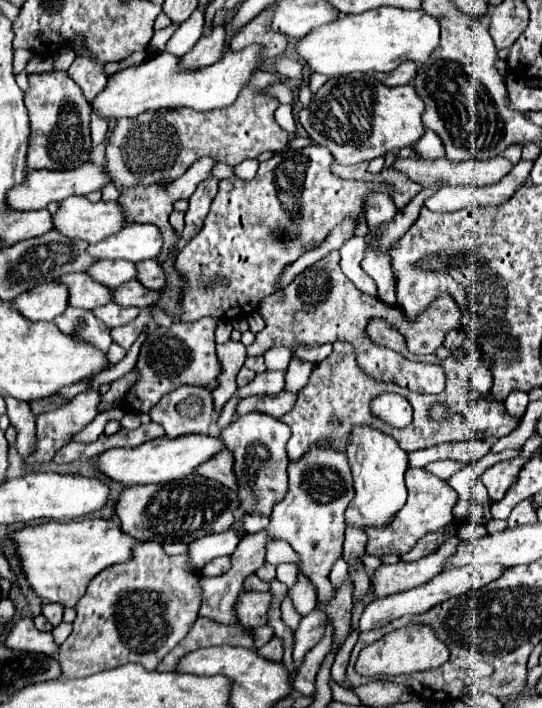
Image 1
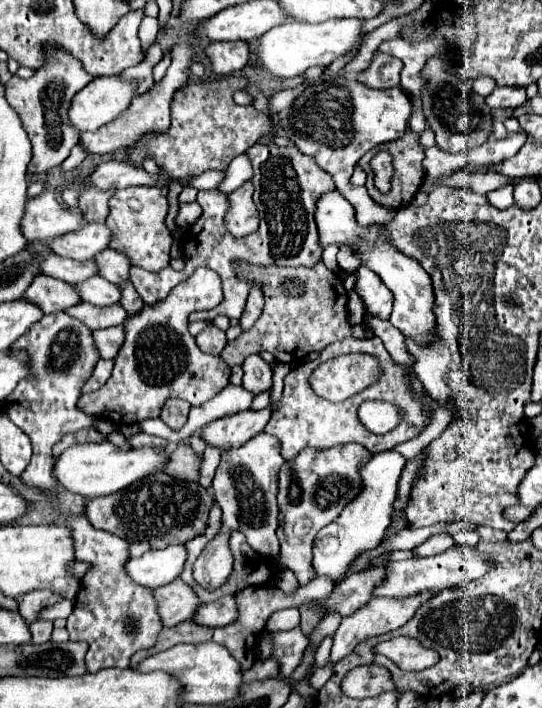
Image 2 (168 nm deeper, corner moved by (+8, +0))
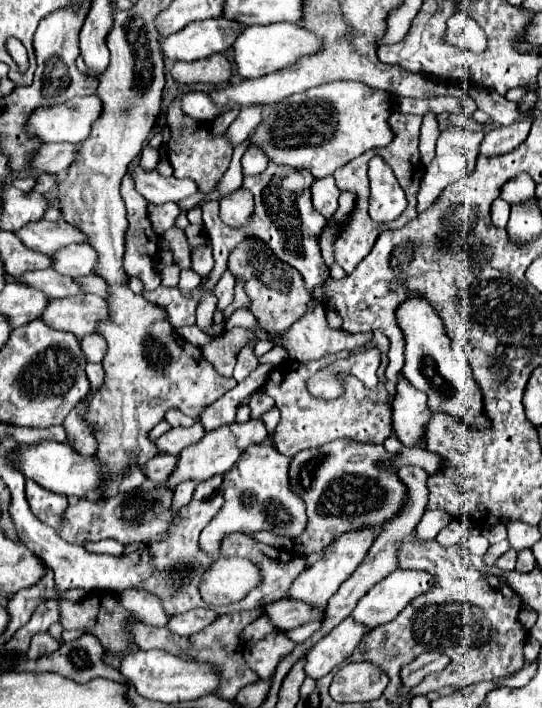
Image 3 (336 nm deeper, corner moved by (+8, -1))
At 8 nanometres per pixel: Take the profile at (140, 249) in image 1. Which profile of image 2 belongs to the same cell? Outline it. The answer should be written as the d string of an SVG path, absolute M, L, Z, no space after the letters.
M89 223L83 233L75 233L71 237L57 237L55 241L49 241L49 247L61 257L91 261L101 251L109 249L111 241L113 233L109 227L105 227L103 223Z

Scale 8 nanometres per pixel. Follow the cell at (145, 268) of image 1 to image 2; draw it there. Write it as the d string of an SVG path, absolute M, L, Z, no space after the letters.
M105 249L97 259L99 263L99 275L113 283L125 283L129 281L131 271L131 259L115 249Z

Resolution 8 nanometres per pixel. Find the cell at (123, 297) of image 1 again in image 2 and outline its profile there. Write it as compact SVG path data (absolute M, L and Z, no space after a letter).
M91 277L91 281L75 283L75 287L79 289L83 301L99 307L107 307L121 301L121 289L103 277Z

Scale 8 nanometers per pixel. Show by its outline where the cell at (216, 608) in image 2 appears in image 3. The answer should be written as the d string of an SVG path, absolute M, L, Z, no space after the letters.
M195 608L195 610L183 612L183 614L171 616L169 622L167 622L167 628L173 634L179 634L179 636L193 636L193 634L201 632L203 628L207 628L215 618L217 618L215 610L211 610L211 608Z

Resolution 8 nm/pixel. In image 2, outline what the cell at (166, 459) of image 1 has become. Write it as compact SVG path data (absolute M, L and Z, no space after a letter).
M103 441L103 443L75 445L65 453L61 453L61 457L55 461L53 475L71 493L79 493L83 497L101 497L101 495L117 493L119 489L125 489L135 481L141 481L153 475L155 471L163 471L165 463L167 463L165 449L141 447L141 449L121 451L117 445Z

